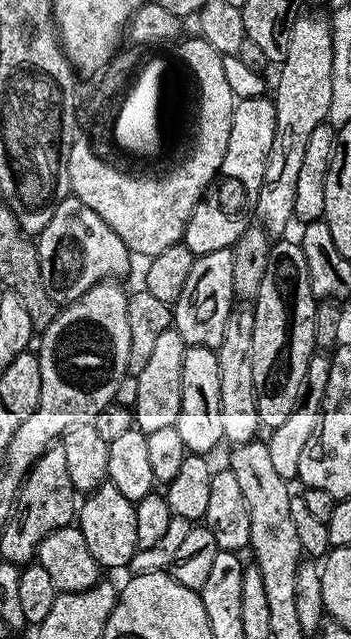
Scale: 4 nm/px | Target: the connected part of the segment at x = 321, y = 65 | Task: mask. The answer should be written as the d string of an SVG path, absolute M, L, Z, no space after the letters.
M301 17L294 20L289 28L287 55L280 62L281 74L277 77L277 97L272 98L275 107L275 139L269 152L269 162L263 175L263 187L259 187L259 199L255 210L256 224L270 235L281 235L294 220L295 186L299 180L299 167L303 164L307 143L315 127L326 124L331 107L331 79L333 78L333 27L321 17Z

